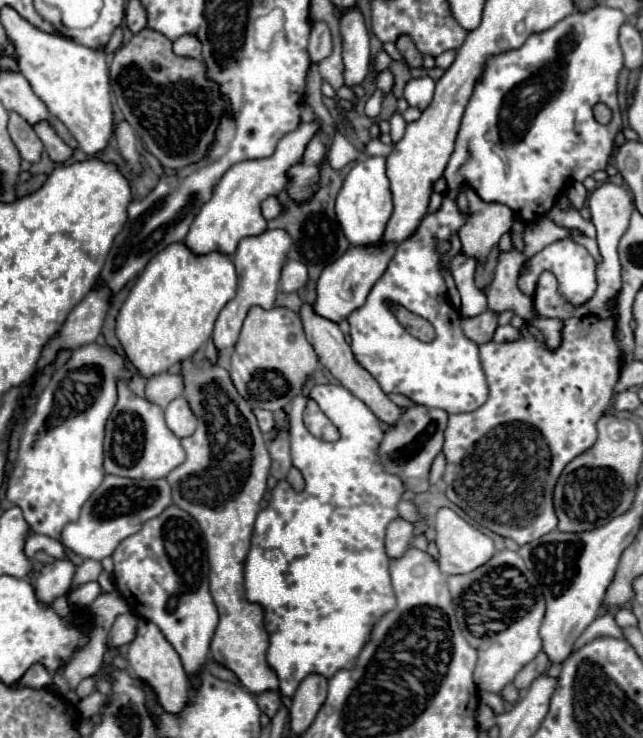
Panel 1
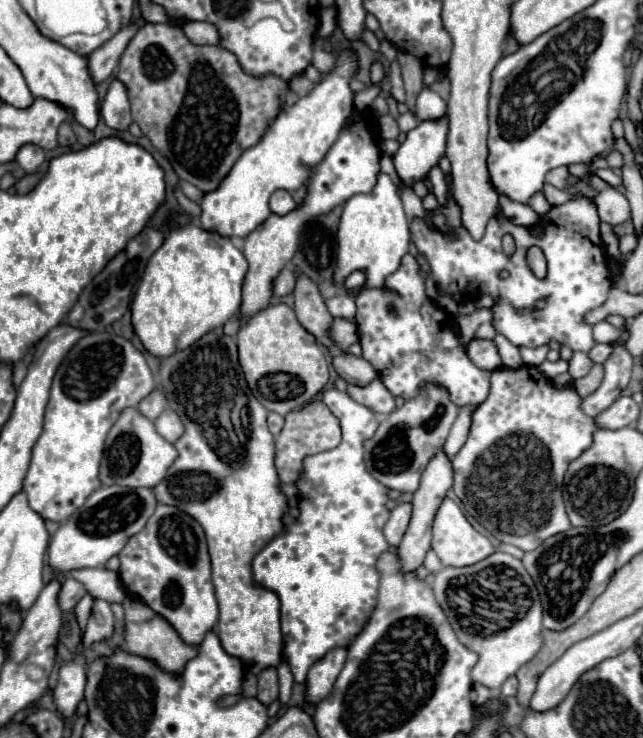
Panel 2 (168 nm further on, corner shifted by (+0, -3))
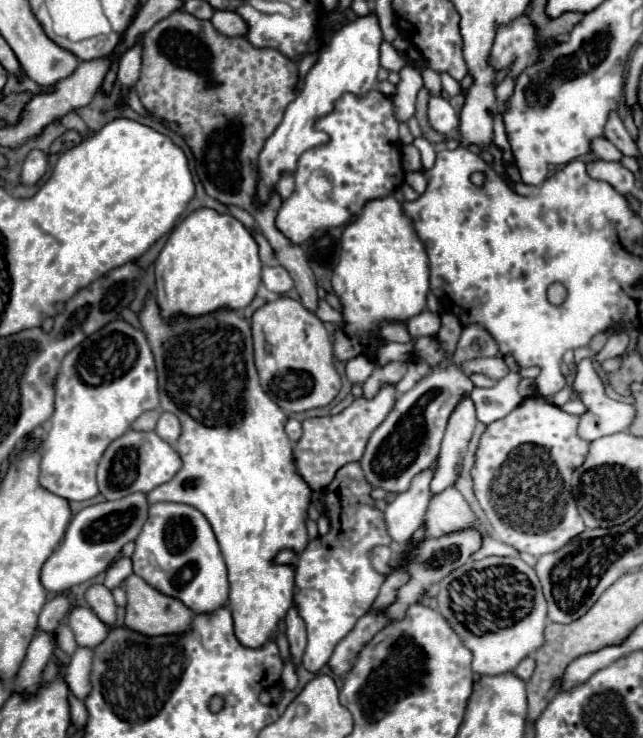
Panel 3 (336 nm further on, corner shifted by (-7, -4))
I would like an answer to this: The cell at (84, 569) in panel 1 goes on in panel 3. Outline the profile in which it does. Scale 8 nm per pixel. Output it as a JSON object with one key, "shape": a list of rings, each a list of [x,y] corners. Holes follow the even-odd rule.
{"shape":[[[56,595],[44,605],[40,619],[38,619],[38,629],[52,633],[56,625],[70,613],[72,607],[74,607],[74,599],[70,595]]]}

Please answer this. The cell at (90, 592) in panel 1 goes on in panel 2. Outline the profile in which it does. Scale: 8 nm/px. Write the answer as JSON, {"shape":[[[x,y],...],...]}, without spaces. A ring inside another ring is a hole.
{"shape":[[[85,568],[81,572],[69,572],[69,574],[75,580],[79,580],[93,598],[103,598],[107,602],[123,602],[127,594],[119,574],[107,568]]]}

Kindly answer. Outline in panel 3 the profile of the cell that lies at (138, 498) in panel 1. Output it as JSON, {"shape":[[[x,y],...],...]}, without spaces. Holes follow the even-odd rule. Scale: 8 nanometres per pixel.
{"shape":[[[130,493],[128,497],[116,501],[104,501],[84,507],[80,513],[72,517],[64,533],[64,541],[44,563],[40,577],[42,585],[48,591],[62,593],[106,571],[112,565],[112,561],[120,557],[122,547],[138,537],[144,521],[148,519],[148,509],[150,503],[146,499],[146,493]]]}

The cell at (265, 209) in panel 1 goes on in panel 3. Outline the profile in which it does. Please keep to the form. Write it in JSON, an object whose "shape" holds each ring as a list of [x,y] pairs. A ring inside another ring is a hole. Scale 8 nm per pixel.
{"shape":[[[282,175],[282,179],[278,181],[276,191],[282,199],[288,199],[294,193],[294,177],[292,175]]]}

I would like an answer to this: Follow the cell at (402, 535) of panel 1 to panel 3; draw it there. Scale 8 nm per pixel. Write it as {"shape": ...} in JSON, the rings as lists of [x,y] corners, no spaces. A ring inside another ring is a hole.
{"shape":[[[432,469],[420,473],[412,487],[404,493],[400,493],[384,511],[388,533],[394,541],[406,543],[410,535],[424,523],[424,513],[428,509],[430,491],[428,483],[432,479]]]}

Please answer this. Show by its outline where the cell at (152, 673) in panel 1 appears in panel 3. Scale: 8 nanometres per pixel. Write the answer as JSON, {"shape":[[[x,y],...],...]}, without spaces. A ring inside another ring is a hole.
{"shape":[[[130,575],[124,581],[124,591],[128,597],[128,605],[126,605],[126,627],[128,629],[132,629],[136,633],[144,633],[146,637],[188,633],[194,613],[190,609],[186,609],[178,599],[172,599],[172,597],[158,593],[156,589],[146,585],[138,575]]]}

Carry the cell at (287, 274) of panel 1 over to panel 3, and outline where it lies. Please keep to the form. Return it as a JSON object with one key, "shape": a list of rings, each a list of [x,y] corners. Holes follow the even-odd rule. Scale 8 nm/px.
{"shape":[[[280,265],[264,267],[262,269],[262,283],[266,285],[268,291],[278,293],[278,295],[284,295],[284,293],[288,293],[294,287],[294,281],[292,281],[290,273],[284,267],[280,267]]]}

